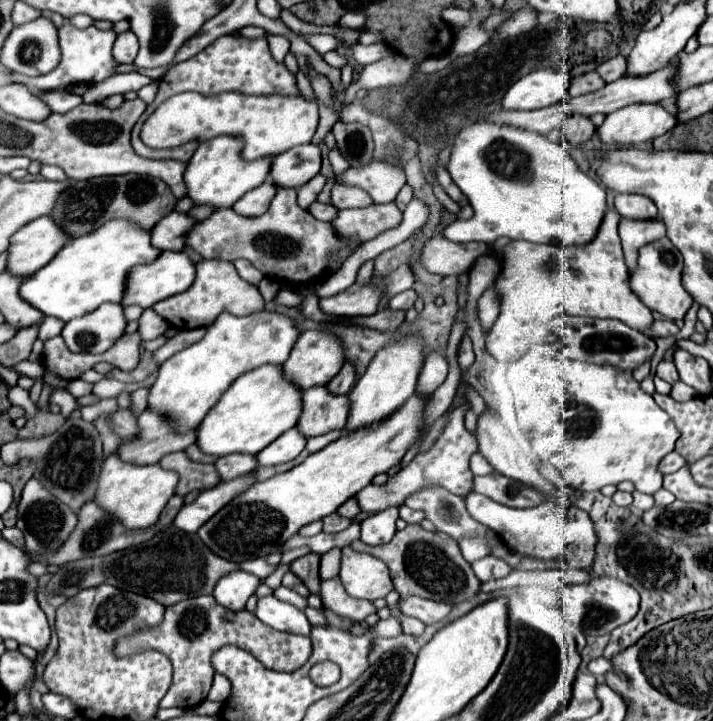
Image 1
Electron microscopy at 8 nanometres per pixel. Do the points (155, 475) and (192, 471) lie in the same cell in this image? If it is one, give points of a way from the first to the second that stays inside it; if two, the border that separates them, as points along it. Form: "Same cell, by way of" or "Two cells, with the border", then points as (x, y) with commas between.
Two cells, with the border (159, 463), (165, 470), (170, 470), (171, 472), (176, 472), (178, 474), (179, 481), (175, 490), (176, 495)

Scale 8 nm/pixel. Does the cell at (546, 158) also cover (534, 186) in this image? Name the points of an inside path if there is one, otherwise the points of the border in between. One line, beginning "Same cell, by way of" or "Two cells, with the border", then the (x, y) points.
Same cell, by way of (539, 172)

